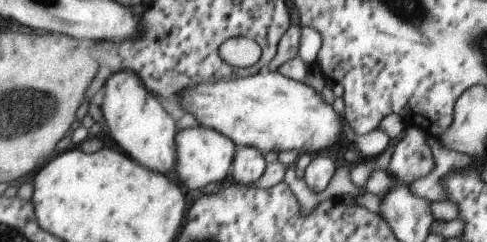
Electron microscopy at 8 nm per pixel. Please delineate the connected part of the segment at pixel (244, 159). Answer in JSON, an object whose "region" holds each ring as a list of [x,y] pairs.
{"region":[[[241,146],[233,159],[231,175],[238,184],[251,186],[255,181],[259,181],[263,171],[267,171],[267,165],[269,163],[265,159],[265,154],[259,149]]]}

